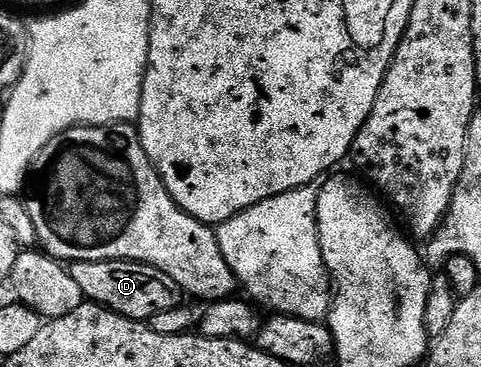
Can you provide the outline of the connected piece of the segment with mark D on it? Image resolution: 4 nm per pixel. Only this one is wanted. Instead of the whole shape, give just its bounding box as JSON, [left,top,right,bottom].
[68,261,183,322]

